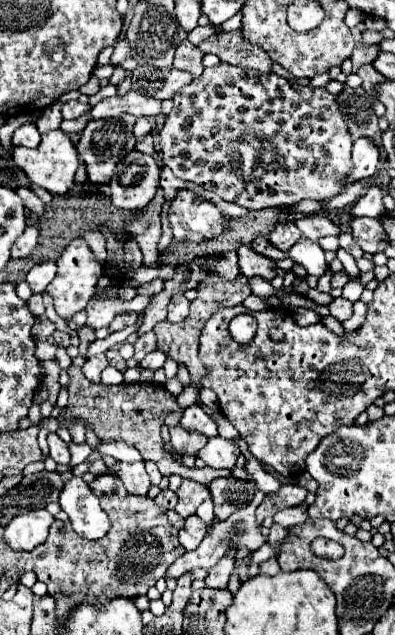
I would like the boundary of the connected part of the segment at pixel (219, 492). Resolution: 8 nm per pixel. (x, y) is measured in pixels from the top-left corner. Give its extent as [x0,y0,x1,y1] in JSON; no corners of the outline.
[210,476,254,520]

